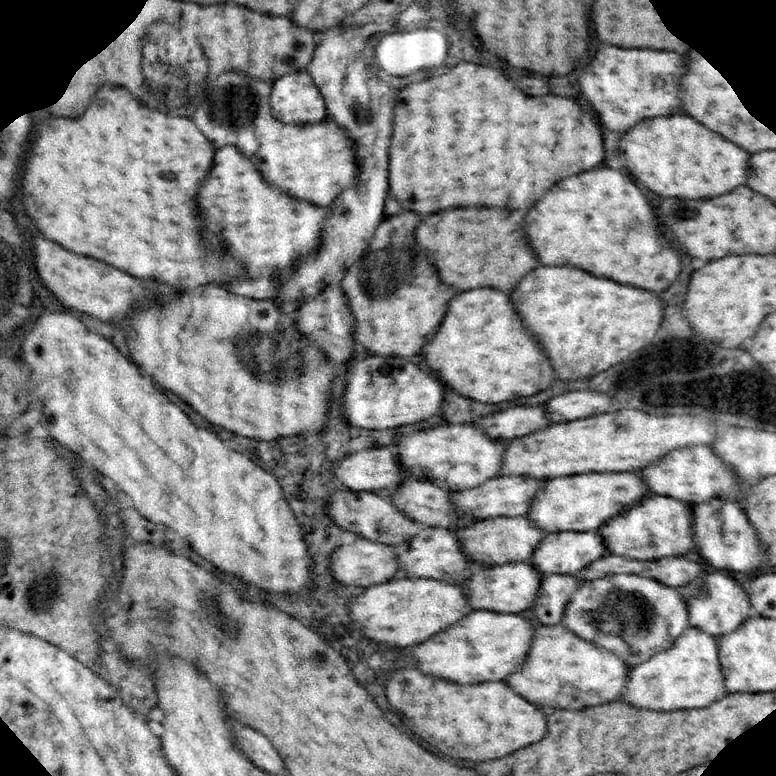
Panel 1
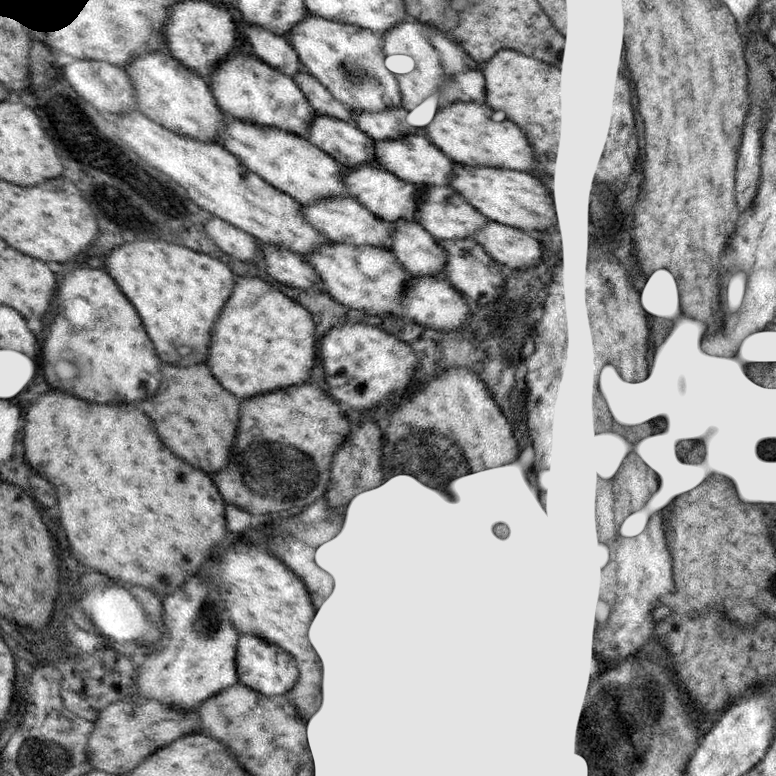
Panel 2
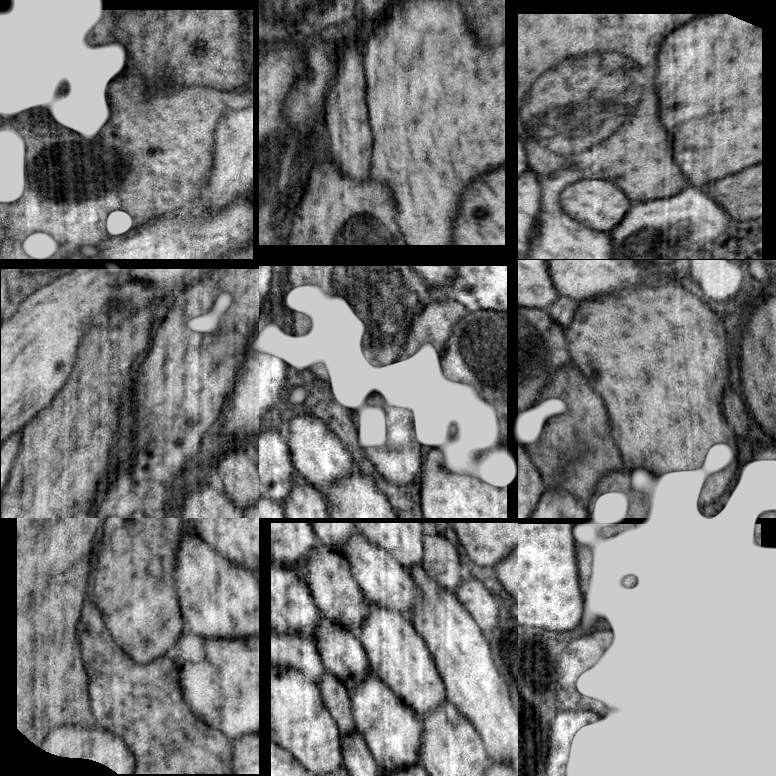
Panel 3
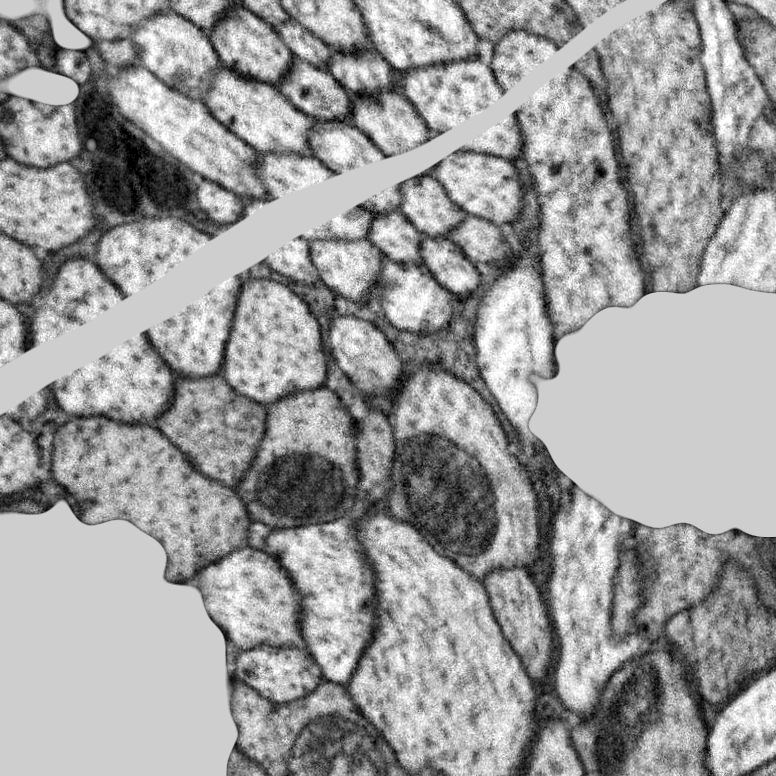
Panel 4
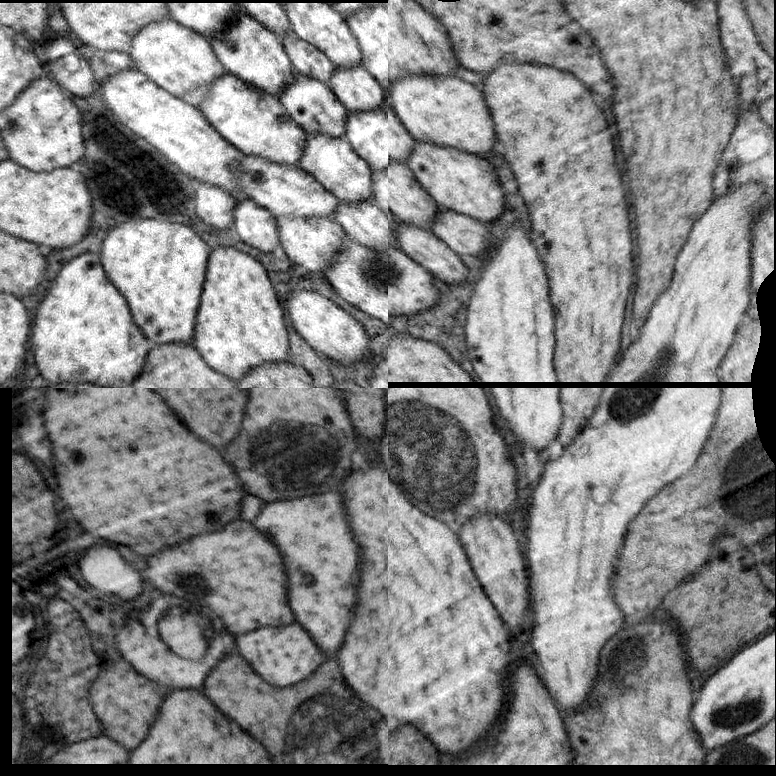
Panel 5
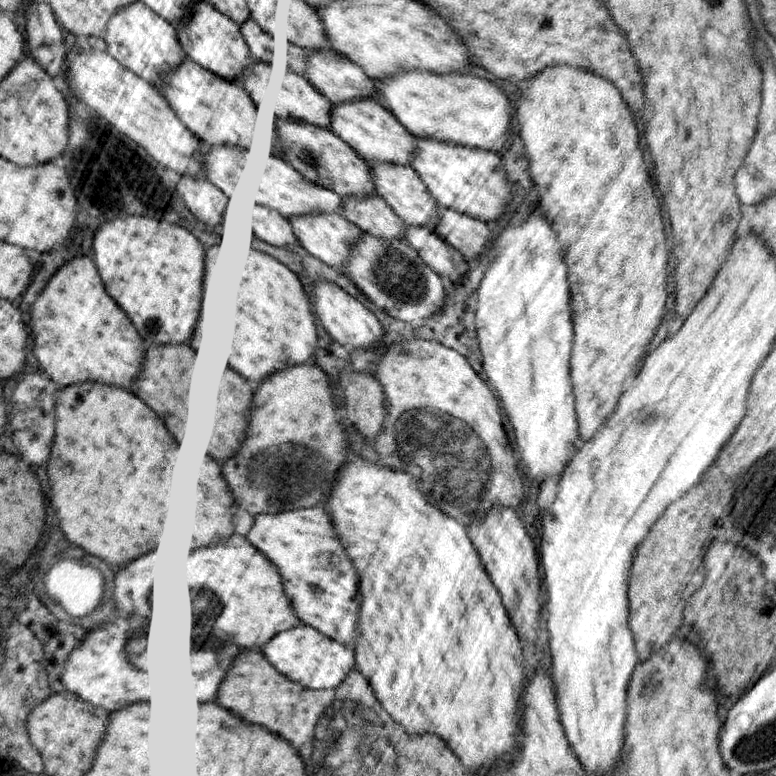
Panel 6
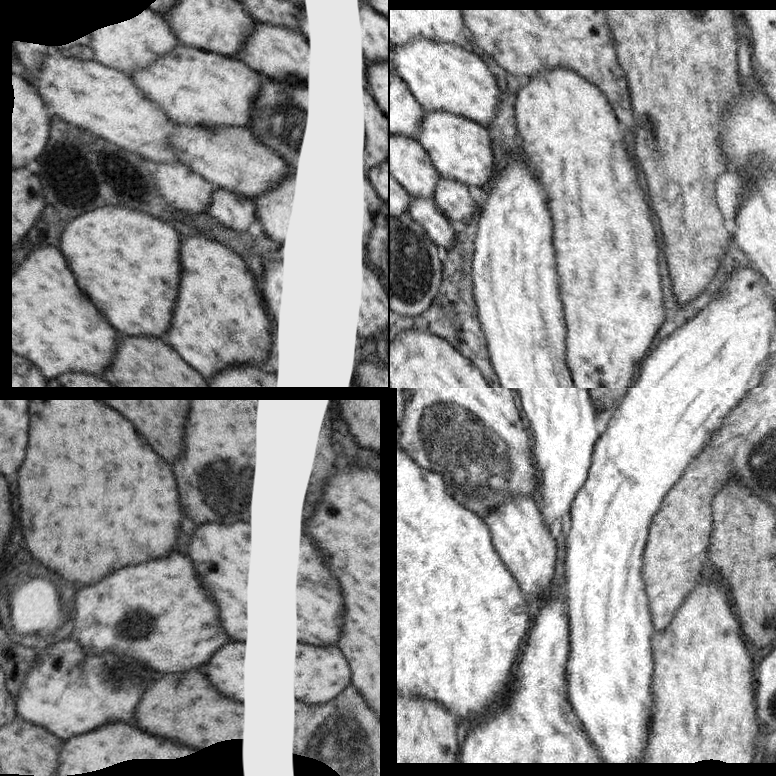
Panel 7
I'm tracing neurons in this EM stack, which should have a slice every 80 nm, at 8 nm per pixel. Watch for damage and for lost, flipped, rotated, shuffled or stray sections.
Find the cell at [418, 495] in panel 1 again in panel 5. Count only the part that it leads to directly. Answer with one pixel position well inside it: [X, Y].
[367, 224]

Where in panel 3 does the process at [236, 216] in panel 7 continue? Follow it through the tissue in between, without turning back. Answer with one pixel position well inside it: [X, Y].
[441, 562]

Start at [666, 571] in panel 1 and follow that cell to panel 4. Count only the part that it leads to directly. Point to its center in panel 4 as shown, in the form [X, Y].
[262, 1]

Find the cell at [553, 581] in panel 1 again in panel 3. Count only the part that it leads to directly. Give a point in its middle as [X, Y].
[298, 650]

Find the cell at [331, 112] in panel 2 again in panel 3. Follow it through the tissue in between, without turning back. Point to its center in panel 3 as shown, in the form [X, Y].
[336, 694]

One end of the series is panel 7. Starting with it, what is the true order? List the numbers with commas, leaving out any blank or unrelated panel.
7, 6, 5, 4, 3, 2, 1

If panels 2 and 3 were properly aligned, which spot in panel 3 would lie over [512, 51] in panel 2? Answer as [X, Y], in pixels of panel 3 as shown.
[133, 661]

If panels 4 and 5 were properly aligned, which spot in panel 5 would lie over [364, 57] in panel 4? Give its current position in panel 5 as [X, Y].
[369, 87]

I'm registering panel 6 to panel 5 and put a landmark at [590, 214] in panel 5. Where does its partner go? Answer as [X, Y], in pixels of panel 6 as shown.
[617, 223]

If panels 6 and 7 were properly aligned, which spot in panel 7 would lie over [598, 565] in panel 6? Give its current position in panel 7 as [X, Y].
[620, 542]

